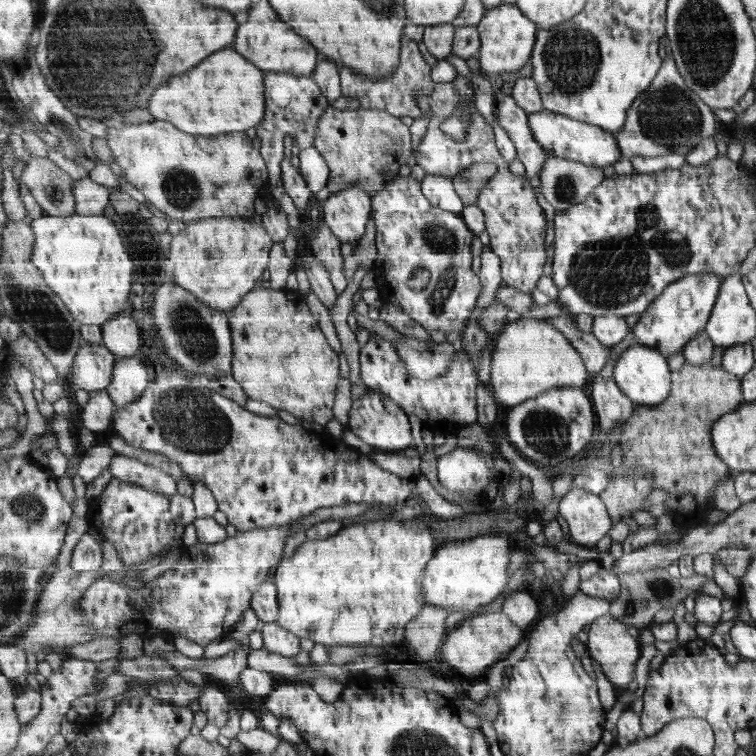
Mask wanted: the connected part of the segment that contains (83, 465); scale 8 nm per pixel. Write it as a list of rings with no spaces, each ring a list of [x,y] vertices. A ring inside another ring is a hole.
[[[95,445],[84,451],[77,472],[85,483],[93,482],[105,470],[110,470],[113,458],[118,455],[111,445]]]

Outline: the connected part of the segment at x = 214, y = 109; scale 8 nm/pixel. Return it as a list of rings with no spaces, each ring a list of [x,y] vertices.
[[[229,47],[207,58],[189,76],[179,76],[173,78],[169,84],[163,84],[161,90],[157,90],[157,94],[151,98],[150,114],[153,114],[156,120],[168,121],[174,126],[179,126],[179,130],[188,134],[212,137],[223,133],[245,133],[249,128],[256,129],[265,119],[267,103],[265,78],[264,70],[233,47]]]

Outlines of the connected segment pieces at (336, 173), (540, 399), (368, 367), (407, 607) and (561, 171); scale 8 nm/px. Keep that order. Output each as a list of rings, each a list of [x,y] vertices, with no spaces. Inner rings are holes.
[[[331,106],[321,118],[315,148],[330,167],[330,194],[359,186],[361,190],[374,195],[392,183],[413,156],[409,126],[403,124],[401,118],[378,109],[358,108],[349,112]]]
[[[578,388],[551,389],[517,406],[509,408],[505,431],[507,440],[527,458],[543,465],[559,465],[573,458],[592,444],[595,430],[595,410],[589,396]]]
[[[381,336],[371,337],[363,345],[359,356],[361,380],[369,390],[389,396],[407,414],[415,414],[427,429],[455,435],[460,428],[477,422],[479,418],[477,373],[470,364],[469,352],[465,352],[462,345],[455,353],[457,358],[445,377],[423,380],[412,376],[405,361],[397,356],[395,343]]]
[[[369,518],[346,525],[327,540],[307,539],[276,569],[274,584],[280,605],[277,623],[299,638],[327,647],[361,645],[373,650],[401,644],[406,638],[406,626],[426,607],[422,575],[435,556],[438,544],[430,526],[421,518],[411,521]]]
[[[549,156],[543,170],[541,170],[541,191],[546,200],[555,208],[556,212],[569,210],[573,205],[583,204],[589,194],[605,180],[603,168],[586,166],[581,162],[564,160]]]

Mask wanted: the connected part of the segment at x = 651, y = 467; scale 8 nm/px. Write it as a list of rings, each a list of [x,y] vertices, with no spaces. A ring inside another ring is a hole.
[[[686,361],[681,370],[672,373],[670,397],[659,405],[635,405],[633,416],[627,418],[621,426],[618,442],[619,446],[623,446],[623,467],[627,468],[627,474],[635,474],[637,468],[653,474],[654,489],[665,490],[669,494],[664,503],[667,504],[667,510],[675,525],[688,529],[705,523],[706,512],[713,508],[715,502],[715,488],[729,478],[732,470],[721,456],[717,455],[712,430],[719,418],[739,410],[743,404],[745,400],[742,379],[738,375],[710,363],[691,365]]]

